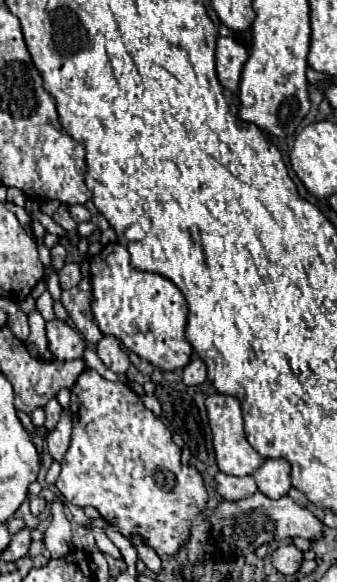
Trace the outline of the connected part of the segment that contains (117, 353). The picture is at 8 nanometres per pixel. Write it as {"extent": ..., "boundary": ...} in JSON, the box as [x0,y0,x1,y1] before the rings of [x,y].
{"extent":[97,335,131,375],"boundary":[[[103,335],[103,339],[97,345],[97,355],[103,359],[103,363],[117,375],[125,375],[125,371],[129,369],[131,361],[127,357],[127,353],[123,351],[123,345],[117,337],[113,335]]]}

